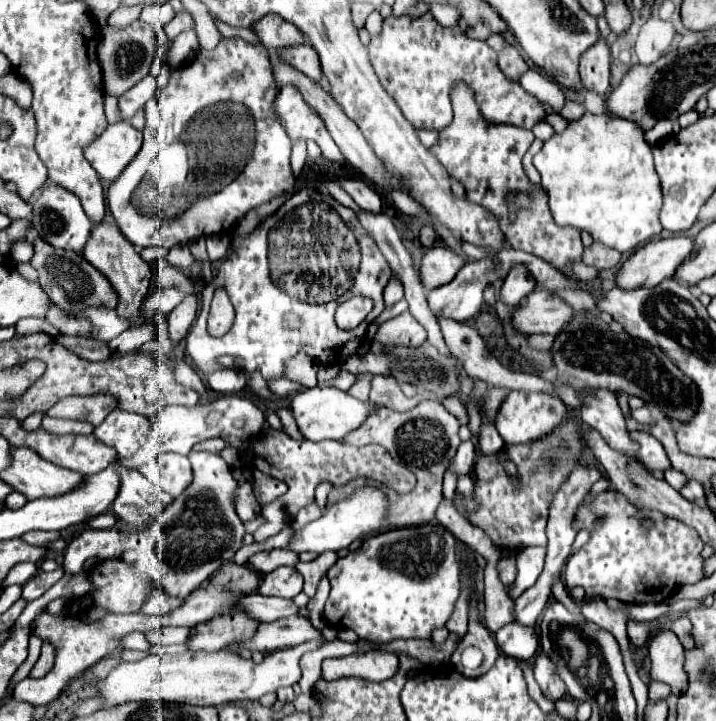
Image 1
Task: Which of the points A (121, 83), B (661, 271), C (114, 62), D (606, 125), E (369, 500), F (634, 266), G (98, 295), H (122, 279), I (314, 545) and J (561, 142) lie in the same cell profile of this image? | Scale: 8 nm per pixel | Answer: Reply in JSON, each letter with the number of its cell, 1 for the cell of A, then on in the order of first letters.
{"A":1,"B":2,"C":1,"D":3,"E":4,"F":2,"G":5,"H":6,"I":4,"J":3}

